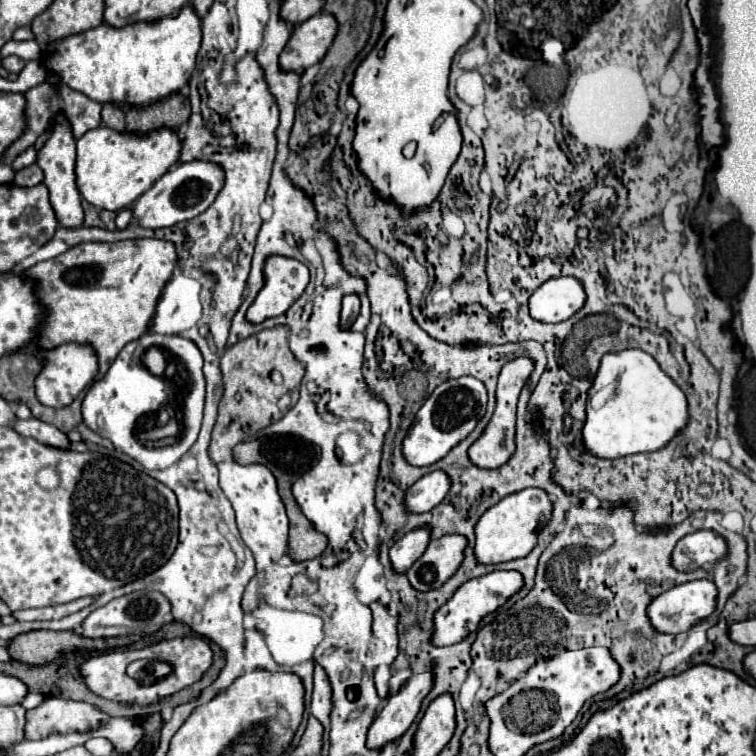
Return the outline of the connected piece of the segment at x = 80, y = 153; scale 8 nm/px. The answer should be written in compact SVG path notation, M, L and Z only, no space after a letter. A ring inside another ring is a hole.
M108 127L90 129L76 141L76 185L80 195L98 209L120 211L134 203L178 161L182 143L172 129L152 131L148 137L118 133Z

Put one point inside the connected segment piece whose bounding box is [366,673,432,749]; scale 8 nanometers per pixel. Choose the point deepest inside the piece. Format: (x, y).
(396, 716)

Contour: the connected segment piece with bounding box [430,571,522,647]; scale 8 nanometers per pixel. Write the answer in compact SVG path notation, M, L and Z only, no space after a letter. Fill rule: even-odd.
M494 571L472 581L466 581L436 613L434 613L434 635L430 639L436 647L446 647L462 641L468 633L478 629L484 615L496 611L508 597L512 597L522 587L522 577L516 571Z

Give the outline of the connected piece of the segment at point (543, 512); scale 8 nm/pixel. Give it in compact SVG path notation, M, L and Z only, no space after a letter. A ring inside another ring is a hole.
M524 489L520 493L506 495L502 501L490 507L474 525L476 561L482 565L490 565L526 557L534 549L536 535L548 523L550 513L552 513L552 501L542 489Z

